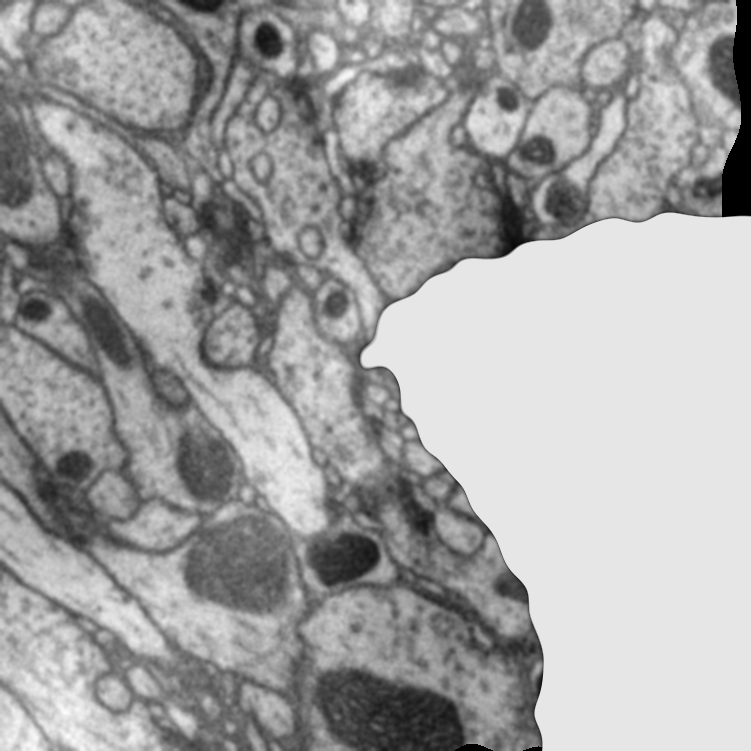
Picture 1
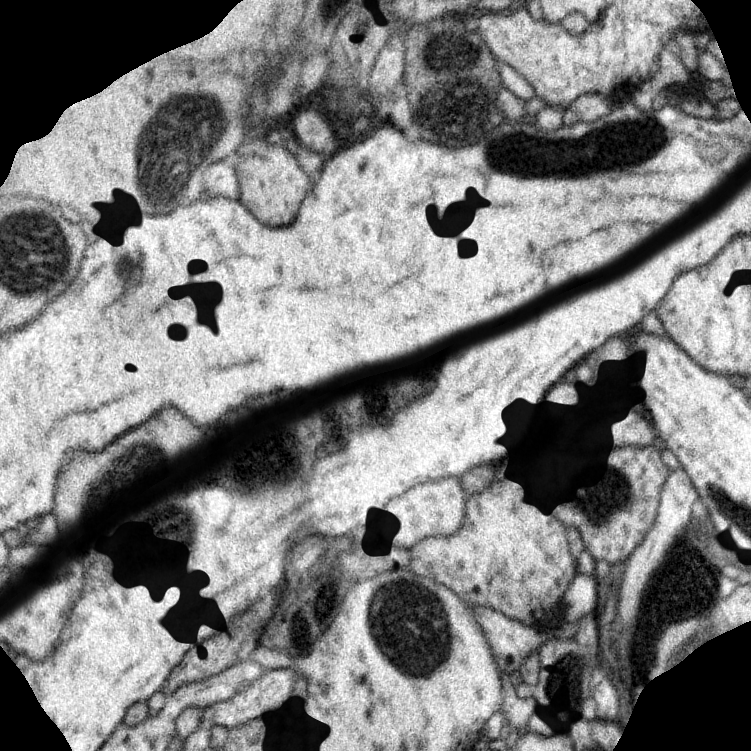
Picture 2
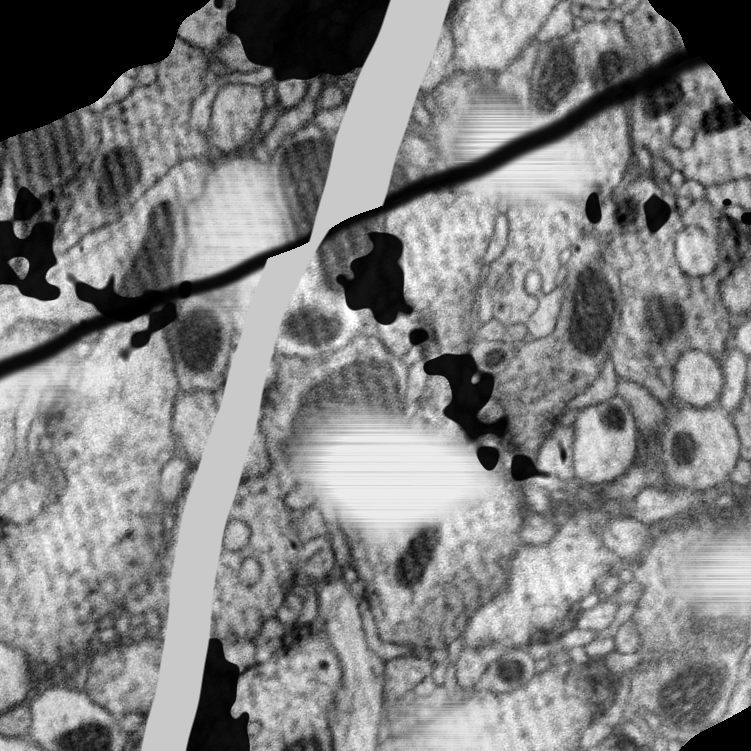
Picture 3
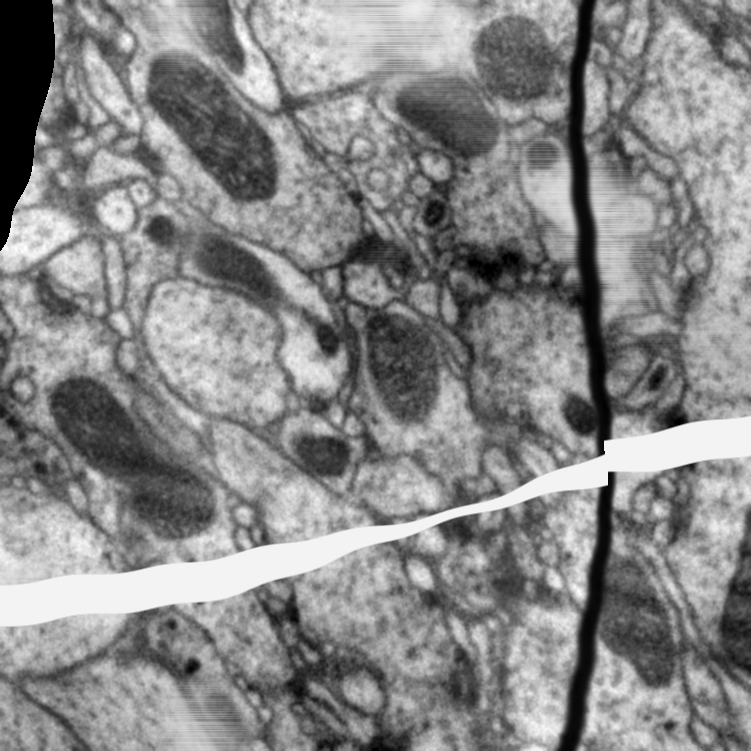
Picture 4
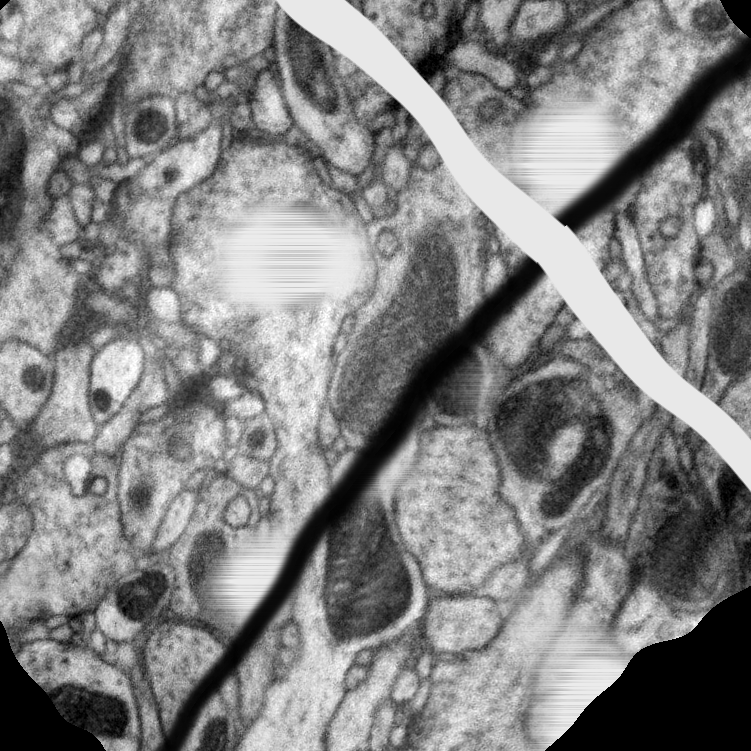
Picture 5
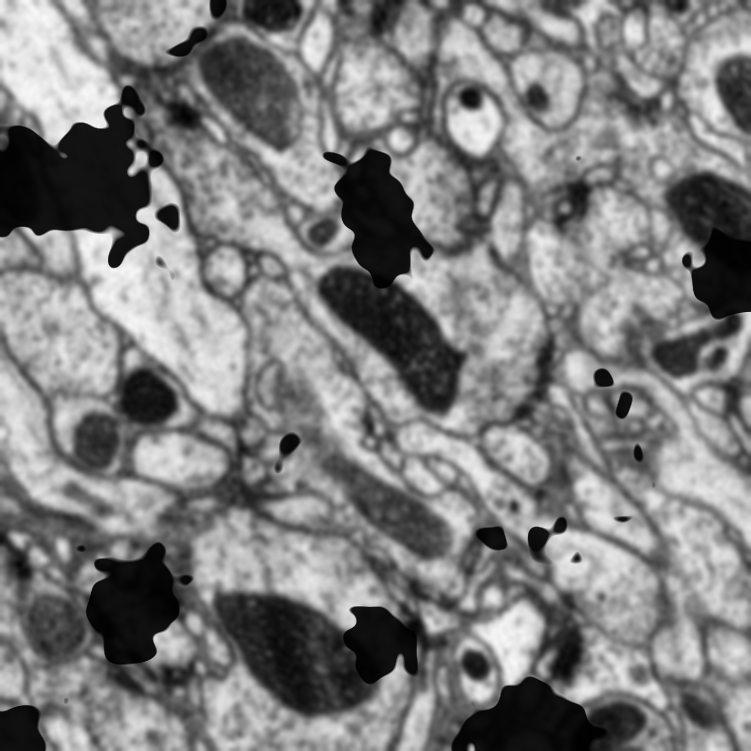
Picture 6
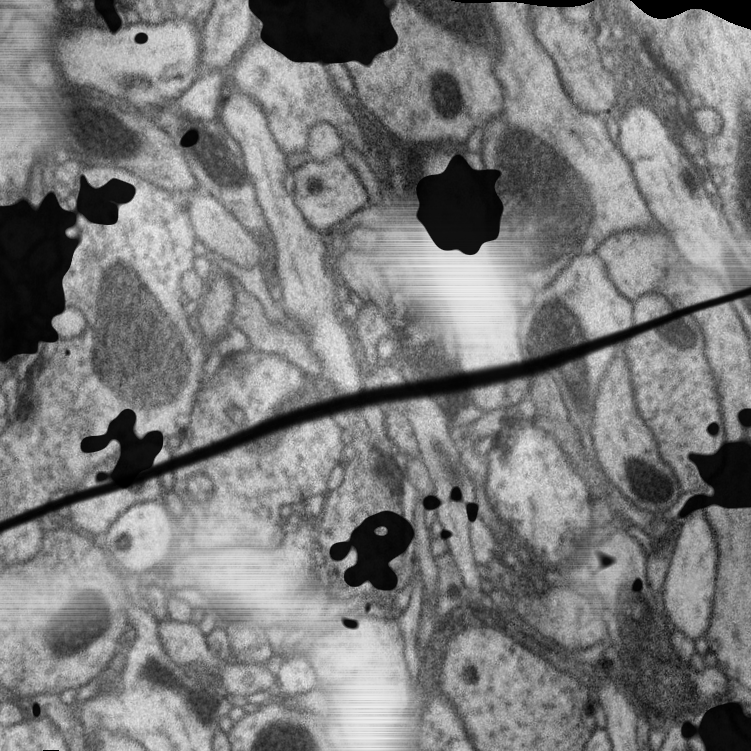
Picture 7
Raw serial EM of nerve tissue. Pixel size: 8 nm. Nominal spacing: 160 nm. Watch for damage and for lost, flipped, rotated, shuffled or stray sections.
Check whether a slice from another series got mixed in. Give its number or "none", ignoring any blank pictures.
2

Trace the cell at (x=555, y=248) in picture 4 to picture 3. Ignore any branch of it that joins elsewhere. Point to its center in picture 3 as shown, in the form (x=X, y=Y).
(x=554, y=457)

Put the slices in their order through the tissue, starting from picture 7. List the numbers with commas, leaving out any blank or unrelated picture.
7, 1, 6, 5, 3, 4

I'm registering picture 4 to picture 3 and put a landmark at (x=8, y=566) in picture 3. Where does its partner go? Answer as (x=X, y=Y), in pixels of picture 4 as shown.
(x=394, y=748)

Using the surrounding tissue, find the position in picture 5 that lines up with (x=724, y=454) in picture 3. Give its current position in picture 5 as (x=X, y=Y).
(x=5, y=397)

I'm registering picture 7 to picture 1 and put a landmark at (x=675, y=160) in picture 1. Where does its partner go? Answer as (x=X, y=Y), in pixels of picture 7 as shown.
(x=8, y=458)

